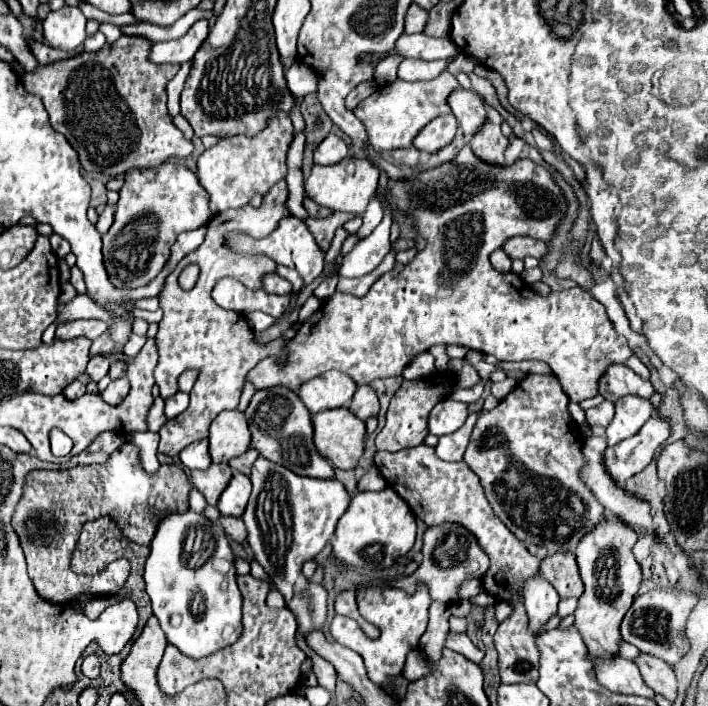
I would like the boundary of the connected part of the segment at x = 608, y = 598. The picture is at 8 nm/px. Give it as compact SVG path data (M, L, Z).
M607 514L577 544L575 556L585 584L585 592L579 598L579 606L575 610L575 626L581 632L593 658L611 658L619 654L621 644L619 624L625 612L629 610L641 582L641 566L637 564L631 552L635 542L637 532L621 518Z

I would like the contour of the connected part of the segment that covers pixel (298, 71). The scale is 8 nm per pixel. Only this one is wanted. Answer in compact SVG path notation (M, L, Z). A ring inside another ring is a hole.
M299 62L295 66L291 66L289 70L285 70L285 80L287 80L289 92L295 98L317 90L317 74L313 74L313 70L309 70L309 66L299 64Z

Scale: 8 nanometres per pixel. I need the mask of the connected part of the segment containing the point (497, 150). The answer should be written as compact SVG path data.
M487 122L483 128L481 128L481 134L475 134L471 138L471 150L473 154L487 162L487 164L493 164L493 166L505 166L505 158L503 158L503 152L507 148L507 136L503 136L501 132L501 126L493 124L493 122Z

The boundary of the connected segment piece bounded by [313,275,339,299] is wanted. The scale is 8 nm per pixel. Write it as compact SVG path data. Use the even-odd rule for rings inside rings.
M334 275L328 279L325 279L313 292L318 298L330 297L335 291L339 281L339 275Z

